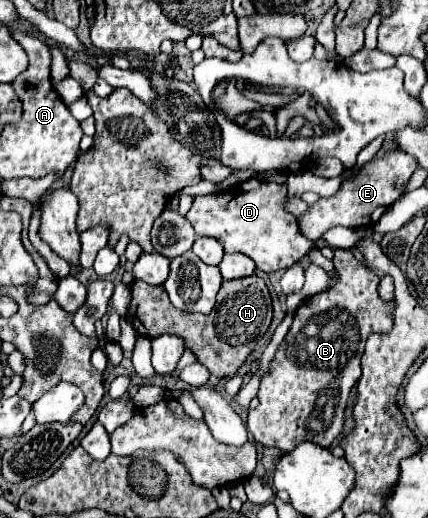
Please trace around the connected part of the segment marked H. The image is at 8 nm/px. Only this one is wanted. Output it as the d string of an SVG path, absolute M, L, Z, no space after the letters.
M247 276L239 280L223 280L217 294L217 304L211 314L189 314L173 308L163 286L151 286L143 280L131 282L131 304L127 310L127 320L137 334L145 338L155 338L161 334L181 336L185 348L197 356L197 362L207 366L211 376L231 378L245 364L247 356L257 346L259 338L267 332L271 324L271 296L265 280L259 276Z

